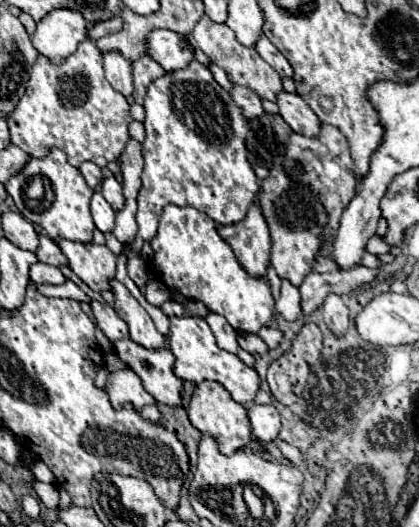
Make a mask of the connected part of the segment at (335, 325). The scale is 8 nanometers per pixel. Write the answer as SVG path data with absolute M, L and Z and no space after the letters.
M331 293L323 303L323 321L337 337L349 331L349 309L343 305L341 297Z

